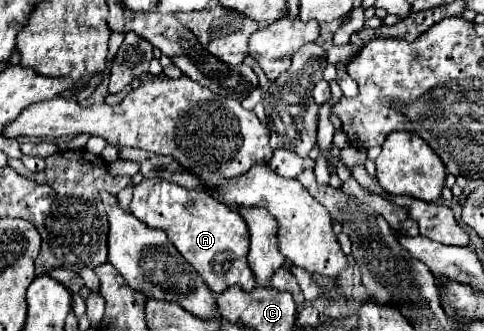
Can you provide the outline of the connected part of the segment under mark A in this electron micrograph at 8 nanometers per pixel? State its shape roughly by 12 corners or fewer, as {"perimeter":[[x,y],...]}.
{"perimeter":[[134,187],[162,229],[214,293],[256,287],[242,215],[204,189]]}

